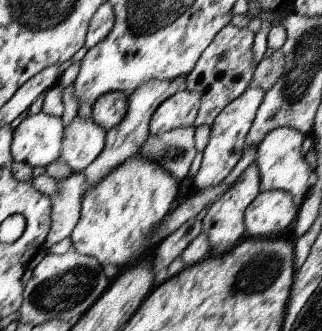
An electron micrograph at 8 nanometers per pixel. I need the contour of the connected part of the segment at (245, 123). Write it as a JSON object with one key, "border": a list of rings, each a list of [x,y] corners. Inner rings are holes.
{"border":[[[247,87],[233,102],[218,114],[210,126],[210,137],[207,146],[202,150],[201,166],[194,176],[194,190],[201,192],[219,185],[222,180],[233,170],[233,167],[244,153],[244,142],[247,133],[251,130],[258,108],[262,105],[266,91],[259,87]]]}

